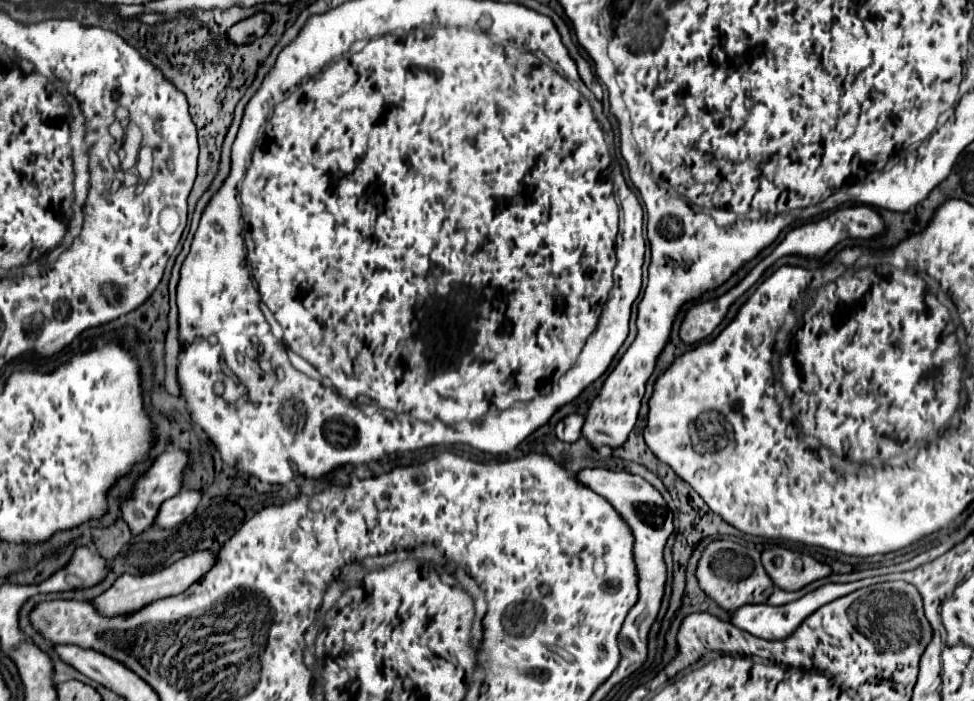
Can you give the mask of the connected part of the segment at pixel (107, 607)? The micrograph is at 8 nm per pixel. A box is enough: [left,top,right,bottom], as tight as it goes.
[91,550,217,618]

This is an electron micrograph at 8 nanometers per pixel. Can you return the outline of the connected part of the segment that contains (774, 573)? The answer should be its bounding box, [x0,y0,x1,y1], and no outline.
[761,546,831,590]

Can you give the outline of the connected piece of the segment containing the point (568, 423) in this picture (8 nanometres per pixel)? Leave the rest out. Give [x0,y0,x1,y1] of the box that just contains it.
[555,414,583,442]

